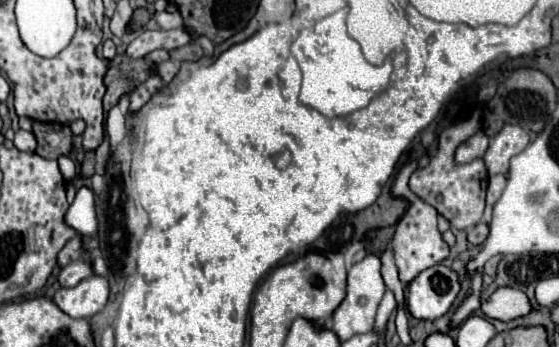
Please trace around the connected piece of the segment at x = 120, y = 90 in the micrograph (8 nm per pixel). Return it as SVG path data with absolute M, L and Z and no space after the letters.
M119 54L109 62L109 72L105 76L107 94L103 98L105 112L111 110L111 106L119 104L119 98L123 94L131 94L141 80L147 80L151 74L155 74L155 62L147 62L145 58L131 60L127 54Z

